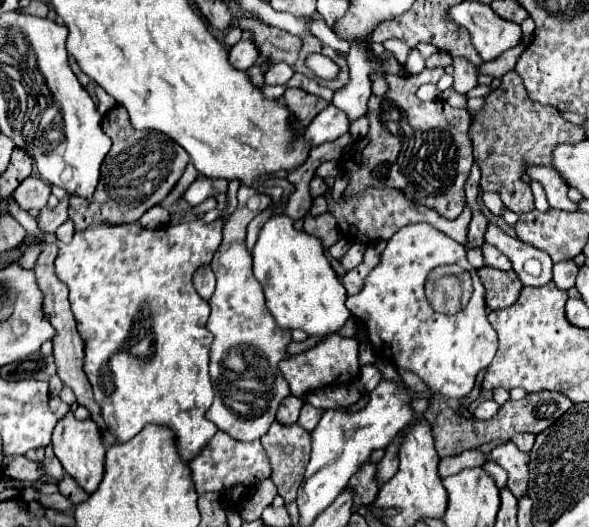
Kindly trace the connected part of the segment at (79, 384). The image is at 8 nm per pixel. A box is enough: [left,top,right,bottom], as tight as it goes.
[34,243,104,429]

